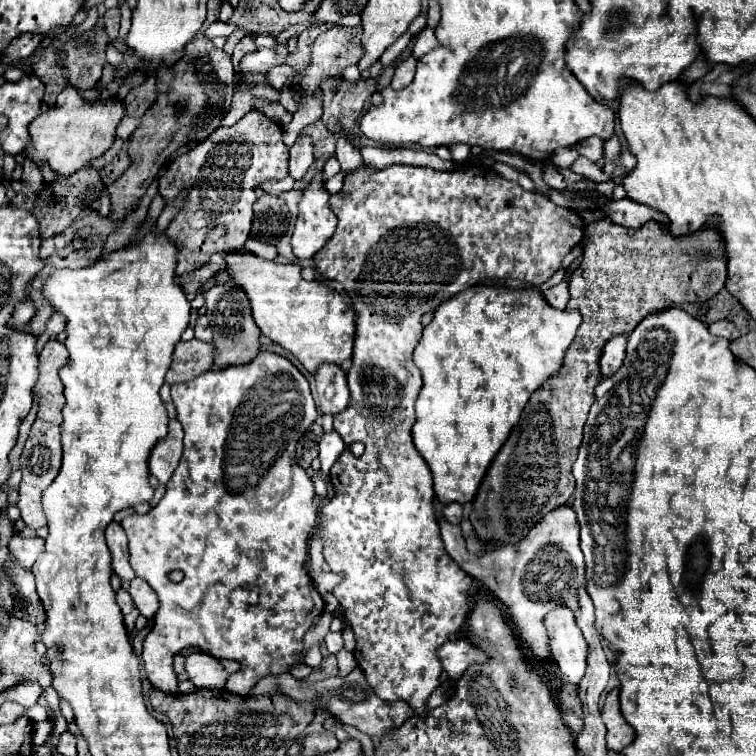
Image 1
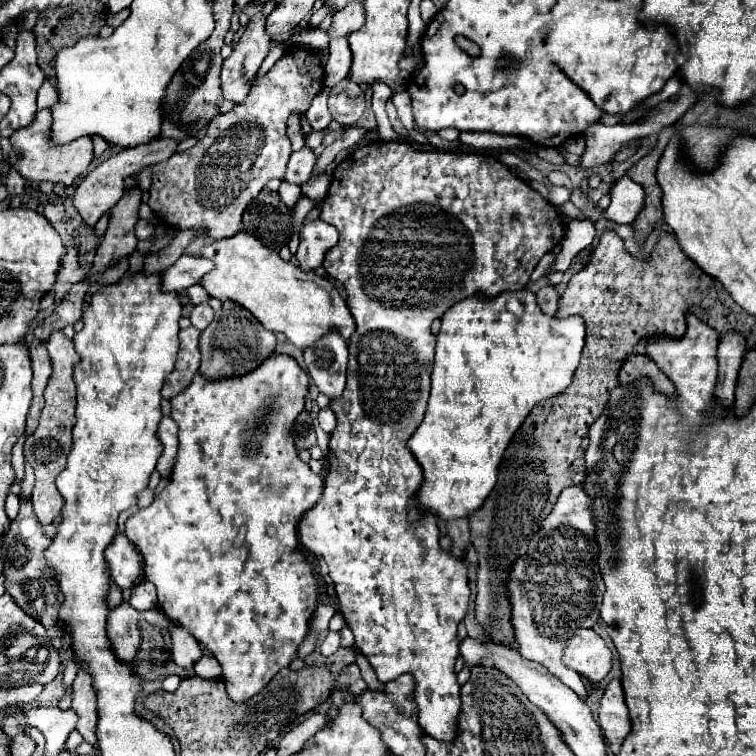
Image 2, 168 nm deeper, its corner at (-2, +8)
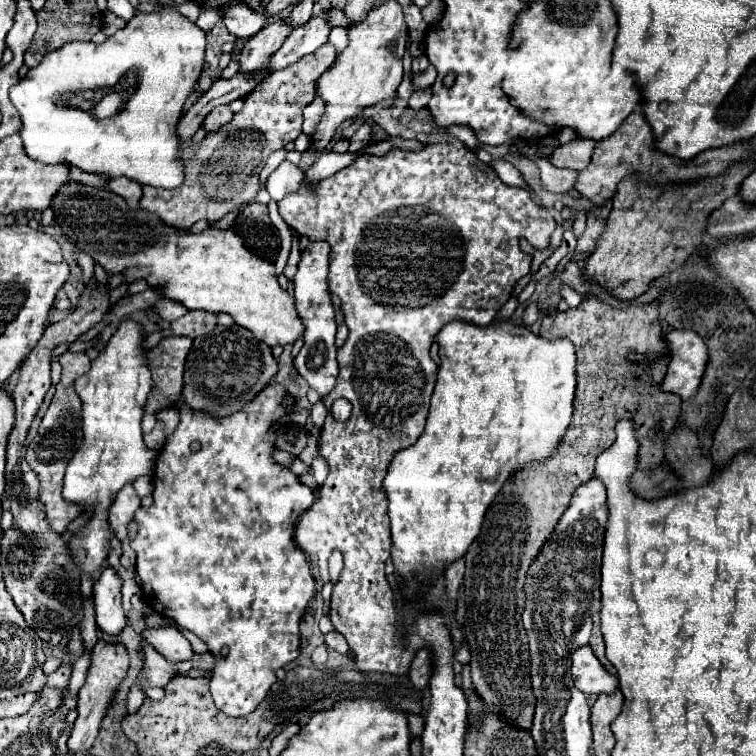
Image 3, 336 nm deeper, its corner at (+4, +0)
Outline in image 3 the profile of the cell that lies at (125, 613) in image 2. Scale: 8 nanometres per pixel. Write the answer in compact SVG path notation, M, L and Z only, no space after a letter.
M97 642L93 646L93 662L91 662L91 668L87 672L87 680L85 680L83 688L79 690L79 706L77 706L79 718L75 720L73 732L71 732L69 742L67 742L69 744L69 754L87 752L93 746L93 742L97 738L97 732L99 732L99 724L105 716L105 710L107 710L119 682L125 678L127 668L129 668L129 654L127 654L123 644Z

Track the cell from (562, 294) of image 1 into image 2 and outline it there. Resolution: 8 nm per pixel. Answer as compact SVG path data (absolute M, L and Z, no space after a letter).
M543 286L539 292L537 292L537 302L539 302L539 306L541 306L541 310L545 312L545 314L555 314L557 312L557 304L559 304L559 292L557 292L557 288L555 286Z

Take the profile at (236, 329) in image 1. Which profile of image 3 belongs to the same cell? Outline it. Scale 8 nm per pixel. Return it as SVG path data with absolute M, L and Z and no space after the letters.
M219 326L211 338L195 338L185 362L181 400L195 412L205 412L215 418L231 416L249 404L277 374L277 360L271 348L259 342L241 326Z

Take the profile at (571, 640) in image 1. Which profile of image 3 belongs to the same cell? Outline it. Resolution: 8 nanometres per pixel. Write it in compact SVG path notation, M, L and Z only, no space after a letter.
M581 646L573 652L573 666L571 666L573 682L583 694L613 694L619 680L611 676L601 662L595 658L589 646Z

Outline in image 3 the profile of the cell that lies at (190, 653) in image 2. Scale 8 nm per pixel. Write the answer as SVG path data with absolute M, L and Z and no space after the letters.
M145 626L141 636L147 644L151 644L161 656L165 656L171 662L183 662L183 660L193 658L193 650L191 650L189 640L173 626L169 626L169 628Z

